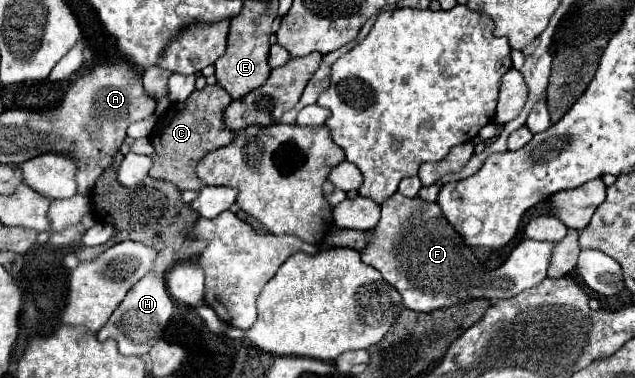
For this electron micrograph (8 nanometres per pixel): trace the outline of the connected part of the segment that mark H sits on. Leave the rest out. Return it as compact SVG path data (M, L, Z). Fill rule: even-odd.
M165 247L159 251L155 265L161 265L161 271L151 271L145 279L141 279L133 289L129 289L127 297L123 303L113 311L109 321L97 331L97 339L115 339L119 345L121 355L145 355L161 337L167 321L171 319L173 313L173 299L167 293L165 281L163 281L163 271L171 267L173 263L173 247Z

